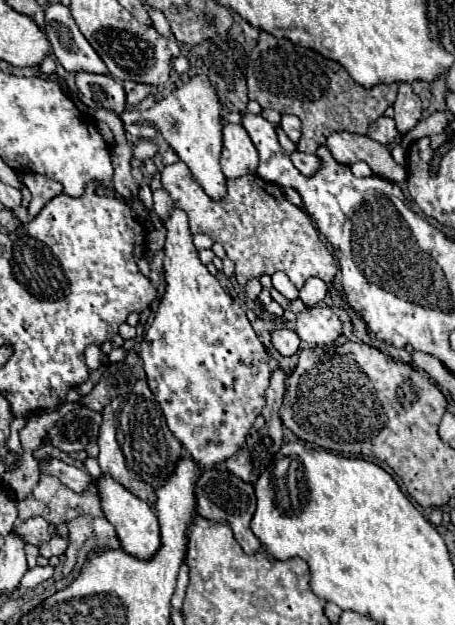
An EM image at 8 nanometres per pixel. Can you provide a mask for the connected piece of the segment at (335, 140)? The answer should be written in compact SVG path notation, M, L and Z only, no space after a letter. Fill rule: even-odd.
M337 132L327 138L325 146L339 164L351 166L357 160L363 160L369 164L373 174L383 176L385 180L403 182L407 178L405 168L393 160L391 150L385 144L379 144L367 136Z

